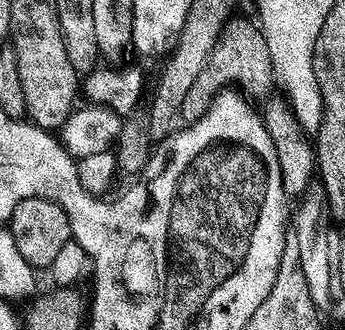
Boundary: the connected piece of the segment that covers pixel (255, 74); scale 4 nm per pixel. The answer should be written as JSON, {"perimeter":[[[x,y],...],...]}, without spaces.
{"perimeter":[[[232,21],[224,28],[223,35],[224,43],[214,45],[205,67],[191,86],[186,99],[182,101],[181,112],[185,116],[188,114],[201,117],[207,114],[217,96],[230,88],[228,86],[231,83],[241,83],[244,87],[250,86],[251,83],[260,83],[262,90],[273,90],[274,76],[270,65],[270,49],[266,49],[266,41],[262,37],[259,26],[252,21],[249,23]]]}

